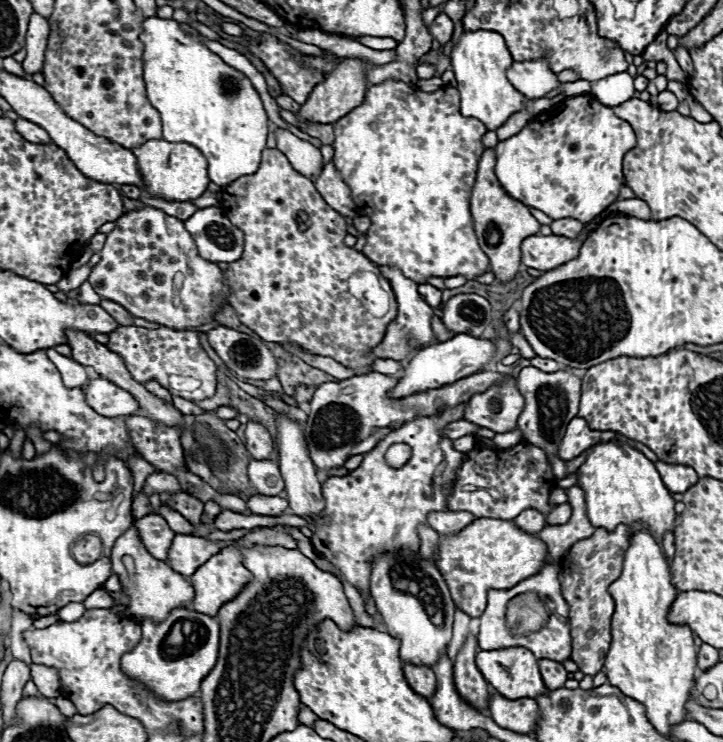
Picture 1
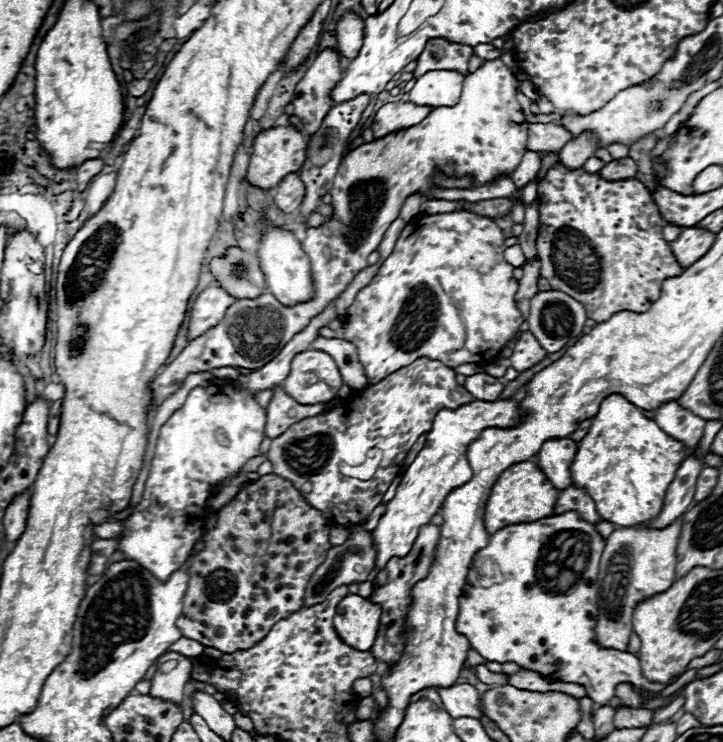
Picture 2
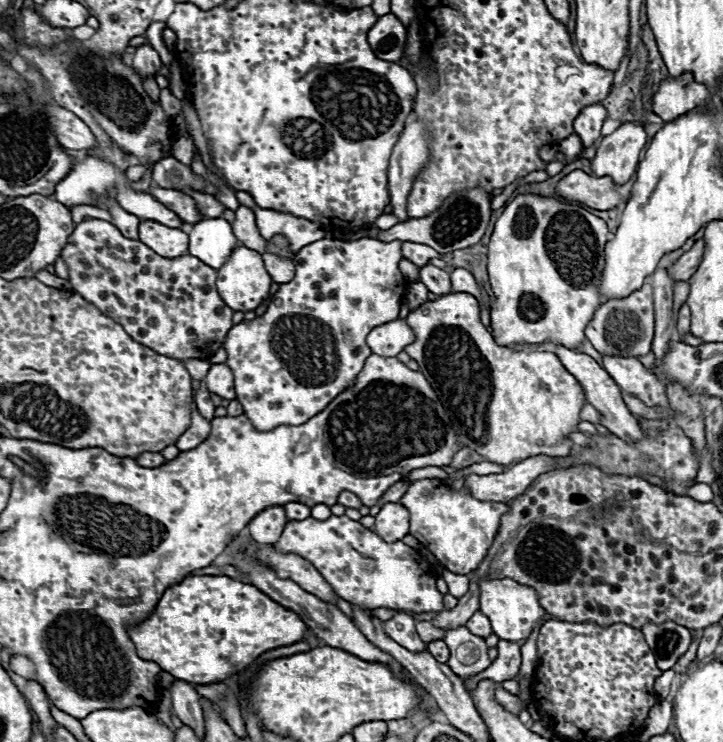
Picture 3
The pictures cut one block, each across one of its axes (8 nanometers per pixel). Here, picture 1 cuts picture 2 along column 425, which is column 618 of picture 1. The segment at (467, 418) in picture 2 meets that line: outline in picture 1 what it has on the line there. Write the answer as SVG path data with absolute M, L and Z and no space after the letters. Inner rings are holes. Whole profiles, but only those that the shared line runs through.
M598 442L590 448L586 462L578 468L578 486L586 492L588 518L594 528L604 528L612 532L618 524L644 524L658 544L668 530L674 530L676 522L676 500L662 484L654 464L636 448L628 444Z

